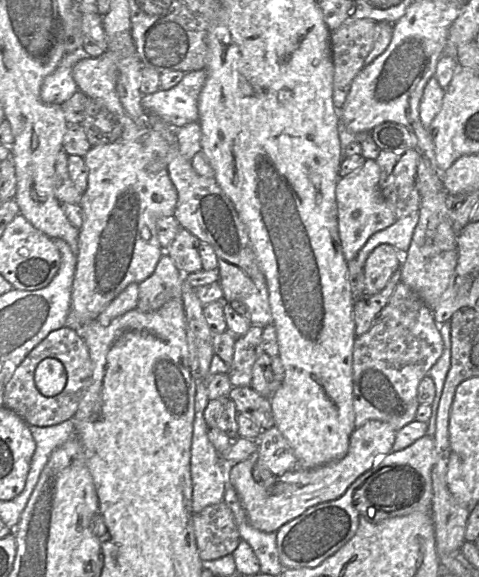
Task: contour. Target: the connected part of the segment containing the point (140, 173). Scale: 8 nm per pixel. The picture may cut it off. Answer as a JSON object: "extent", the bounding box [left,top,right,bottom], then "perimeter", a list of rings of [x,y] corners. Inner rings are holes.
{"extent":[66,50,177,332],"perimeter":[[[107,50],[99,57],[86,56],[81,58],[72,69],[72,76],[78,86],[79,91],[85,93],[88,97],[95,99],[101,102],[119,121],[122,126],[122,134],[119,139],[112,143],[91,146],[86,155],[83,157],[84,163],[88,169],[88,179],[87,179],[87,188],[82,193],[79,205],[82,210],[82,226],[78,231],[78,253],[76,257],[76,267],[74,272],[74,278],[72,283],[71,291],[71,308],[66,322],[66,327],[70,327],[76,331],[80,332],[80,329],[88,322],[95,320],[98,315],[105,309],[105,307],[130,283],[140,283],[148,278],[155,270],[155,267],[164,252],[161,247],[158,237],[157,237],[157,228],[156,221],[160,217],[171,216],[174,213],[176,203],[177,203],[177,192],[170,180],[167,165],[171,156],[171,144],[167,139],[157,130],[152,129],[148,123],[139,124],[134,121],[123,109],[120,99],[116,90],[117,83],[117,65],[118,65],[118,54]],[[142,229],[148,229],[150,232],[150,238],[144,240],[141,237]]]}

